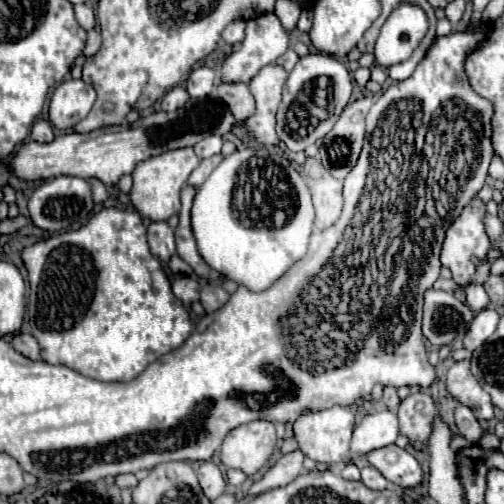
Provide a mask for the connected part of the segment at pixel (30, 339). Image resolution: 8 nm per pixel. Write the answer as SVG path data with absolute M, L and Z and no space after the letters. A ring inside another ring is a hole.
M16 334L12 338L12 348L30 360L40 360L40 348L32 334Z

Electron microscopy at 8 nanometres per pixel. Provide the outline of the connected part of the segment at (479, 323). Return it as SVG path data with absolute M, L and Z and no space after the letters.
M494 308L480 310L474 316L474 320L470 322L470 328L464 336L464 348L470 350L470 352L480 348L494 334L494 330L498 326L498 320L500 320L500 314Z

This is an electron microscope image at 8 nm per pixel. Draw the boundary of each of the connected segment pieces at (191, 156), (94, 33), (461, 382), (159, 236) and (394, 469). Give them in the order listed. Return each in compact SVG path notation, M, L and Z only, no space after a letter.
M192 148L170 150L156 158L150 158L148 162L140 162L140 166L136 166L136 170L132 172L134 186L130 192L130 200L136 206L136 210L150 220L168 220L170 216L178 214L180 212L180 190L198 164L200 164L200 158L194 154Z
M90 30L88 32L88 42L86 42L86 48L84 48L84 56L94 56L98 50L100 50L100 32L98 30Z
M470 360L454 362L454 366L448 370L446 380L448 392L464 406L468 406L478 420L492 420L494 418L494 406L490 396L482 390L478 380L470 372Z
M152 222L148 226L148 244L150 244L150 252L164 264L176 252L174 232L166 222Z
M396 444L372 450L372 454L368 454L366 458L374 468L380 470L386 480L400 488L418 488L424 480L424 472L418 460Z

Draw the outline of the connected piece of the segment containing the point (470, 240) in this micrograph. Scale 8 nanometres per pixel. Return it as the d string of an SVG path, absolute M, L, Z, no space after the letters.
M474 198L446 230L440 262L450 268L452 278L458 284L468 284L474 270L472 256L484 256L488 252L488 236L480 222L484 212L486 206Z

